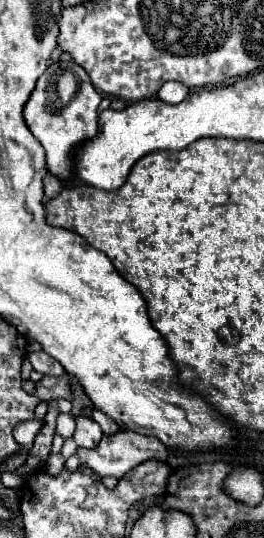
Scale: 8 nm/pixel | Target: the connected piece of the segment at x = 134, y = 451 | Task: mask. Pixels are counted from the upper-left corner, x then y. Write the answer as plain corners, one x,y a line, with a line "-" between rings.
119,430
115,436
103,436
97,448
77,450
77,456
83,464
95,470
101,478
115,476
121,478
137,464
157,458
165,460
169,454
167,446
161,446
157,438
143,436
129,430

